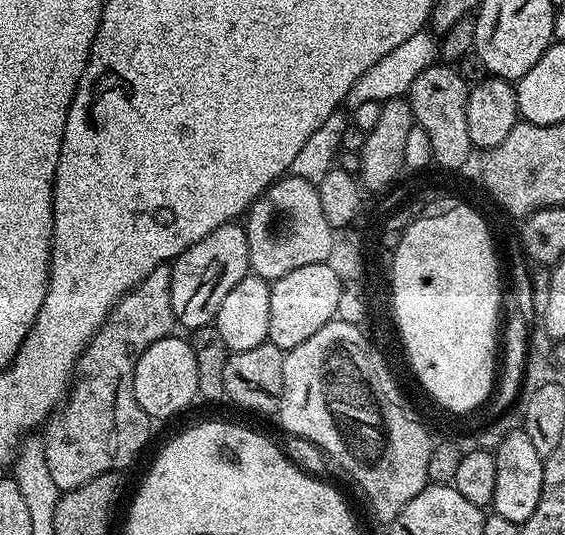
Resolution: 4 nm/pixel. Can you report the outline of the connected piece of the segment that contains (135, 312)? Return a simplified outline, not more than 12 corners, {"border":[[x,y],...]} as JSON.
{"border":[[171,269],[117,302],[42,433],[60,493],[151,436],[137,362],[177,321]]}

